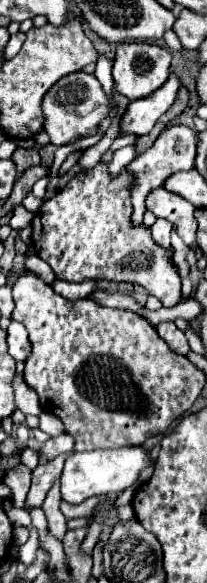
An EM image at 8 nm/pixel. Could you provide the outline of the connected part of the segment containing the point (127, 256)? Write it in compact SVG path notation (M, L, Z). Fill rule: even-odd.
M98 162L92 170L76 174L54 198L46 200L32 220L32 242L36 254L46 260L54 274L68 282L84 280L110 280L110 282L132 282L144 286L156 296L166 308L180 302L180 272L172 262L174 250L158 246L152 238L152 230L146 224L134 226L132 222L132 174L122 168L118 176L110 176L106 162Z

